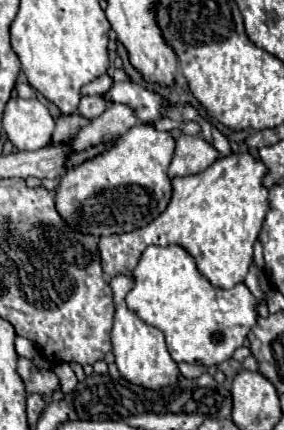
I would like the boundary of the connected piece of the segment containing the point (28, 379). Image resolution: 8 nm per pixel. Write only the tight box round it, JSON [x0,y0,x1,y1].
[18,359,60,395]

